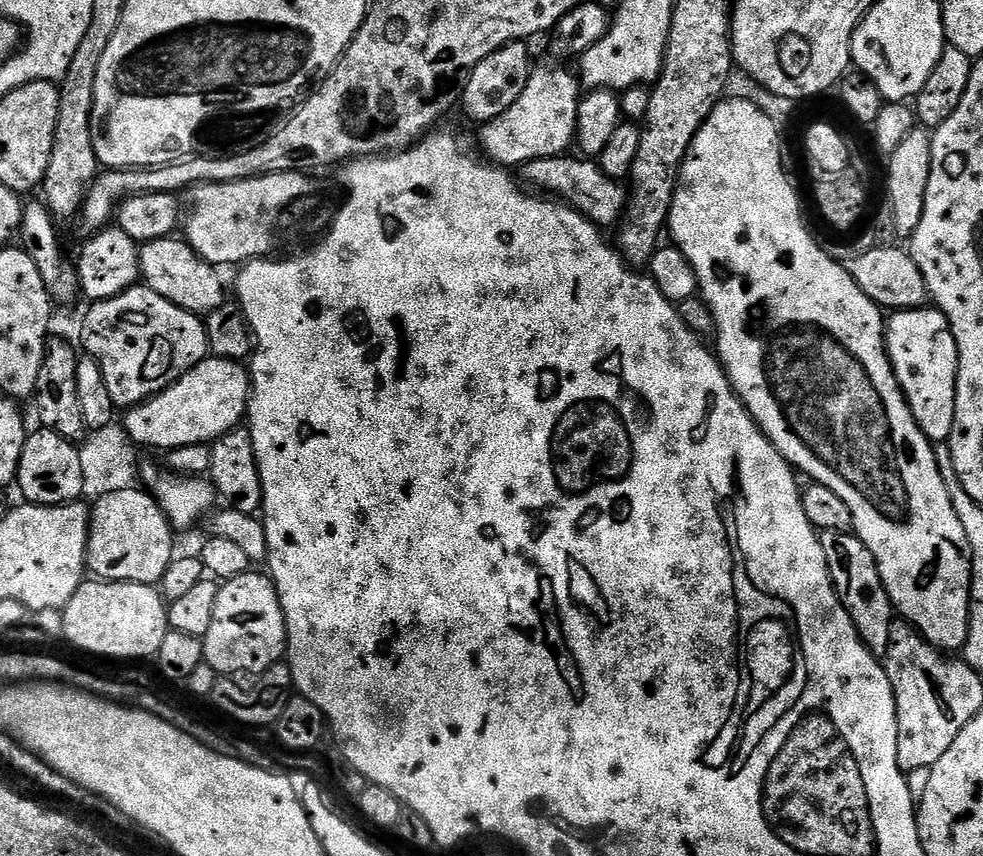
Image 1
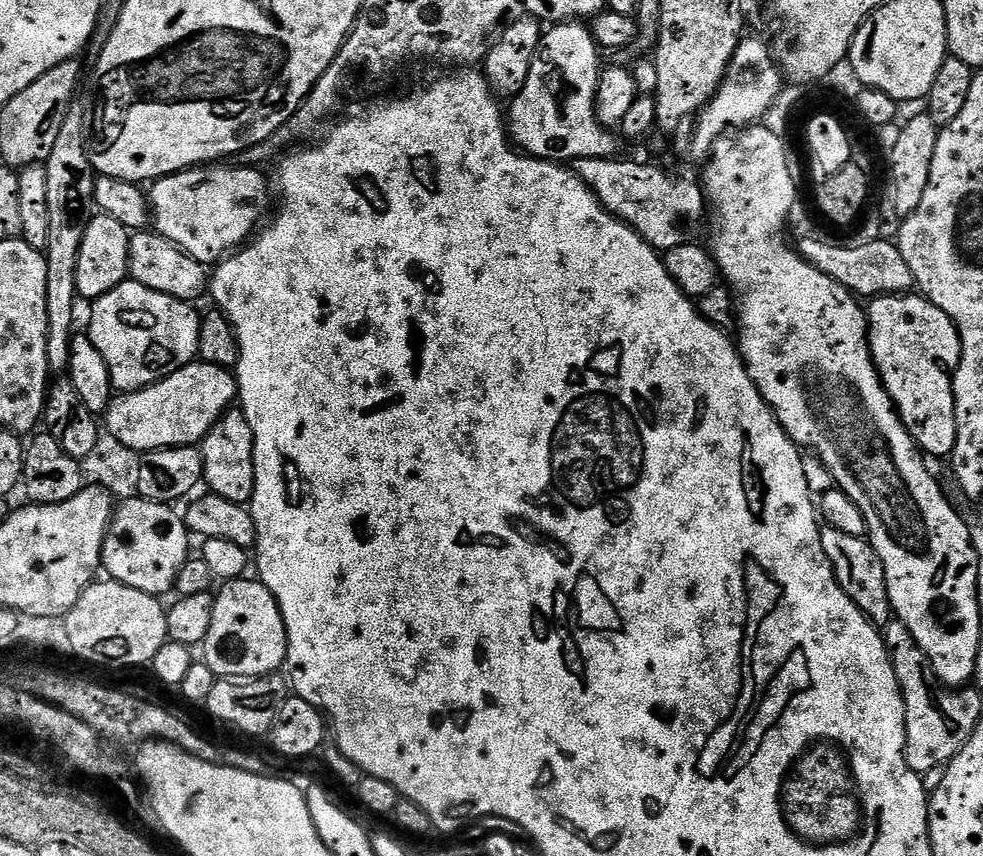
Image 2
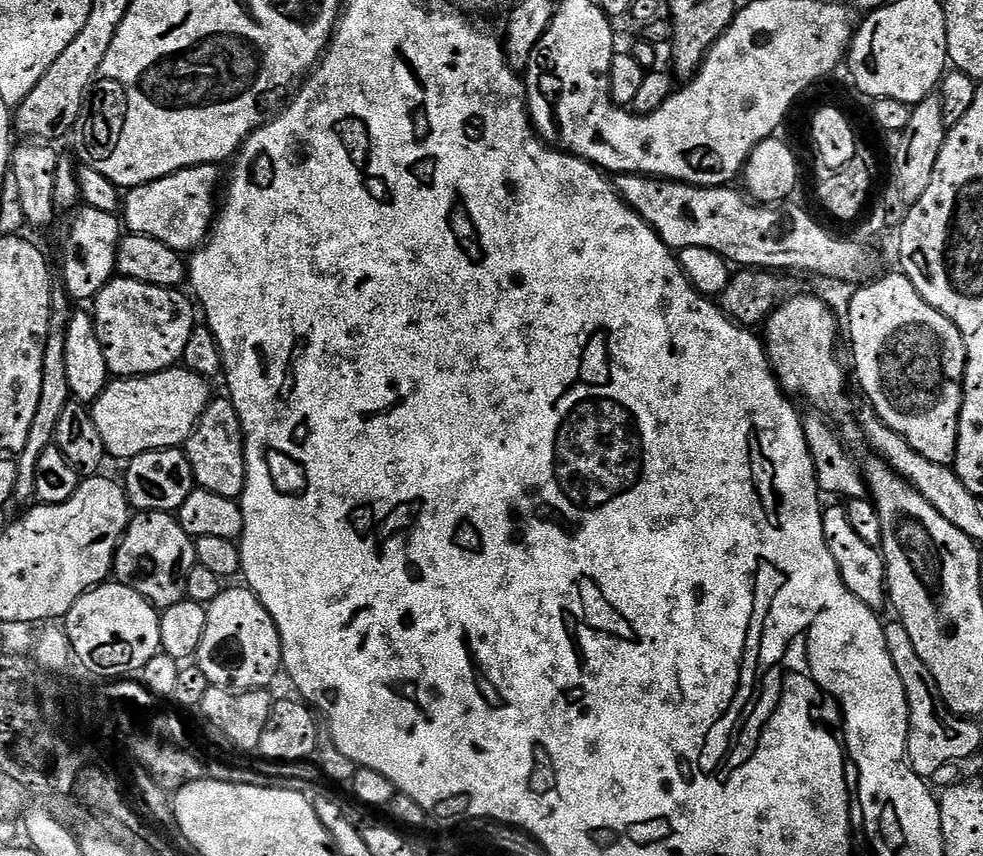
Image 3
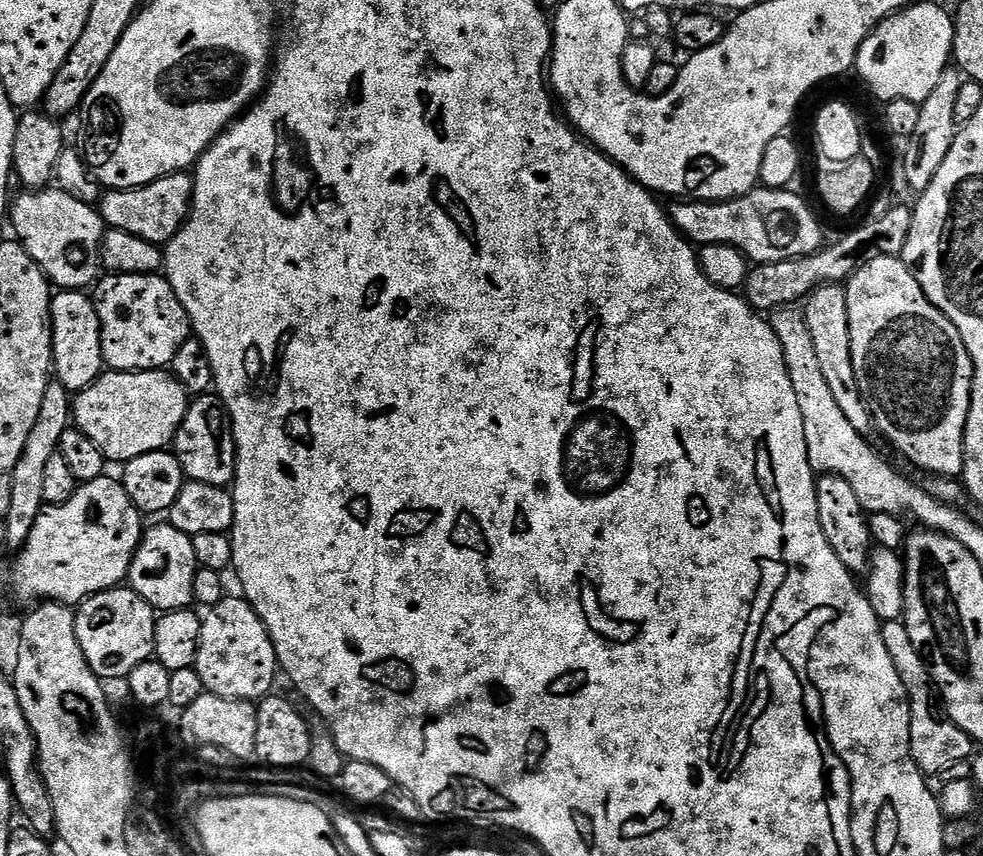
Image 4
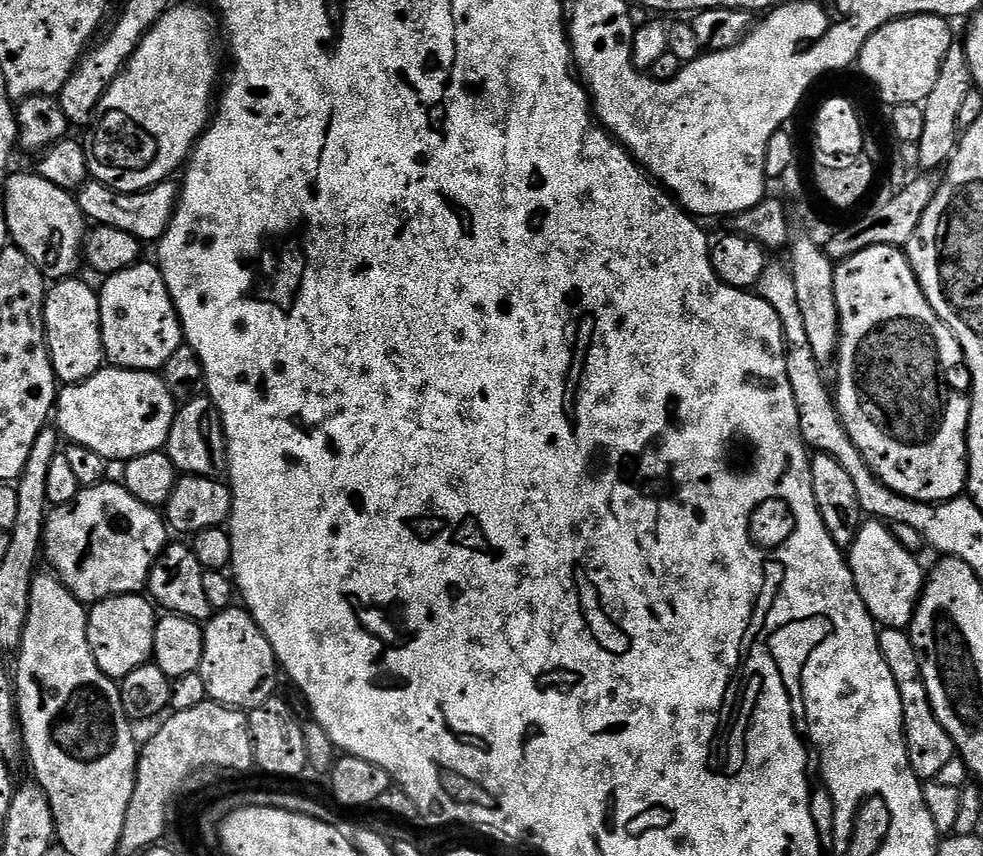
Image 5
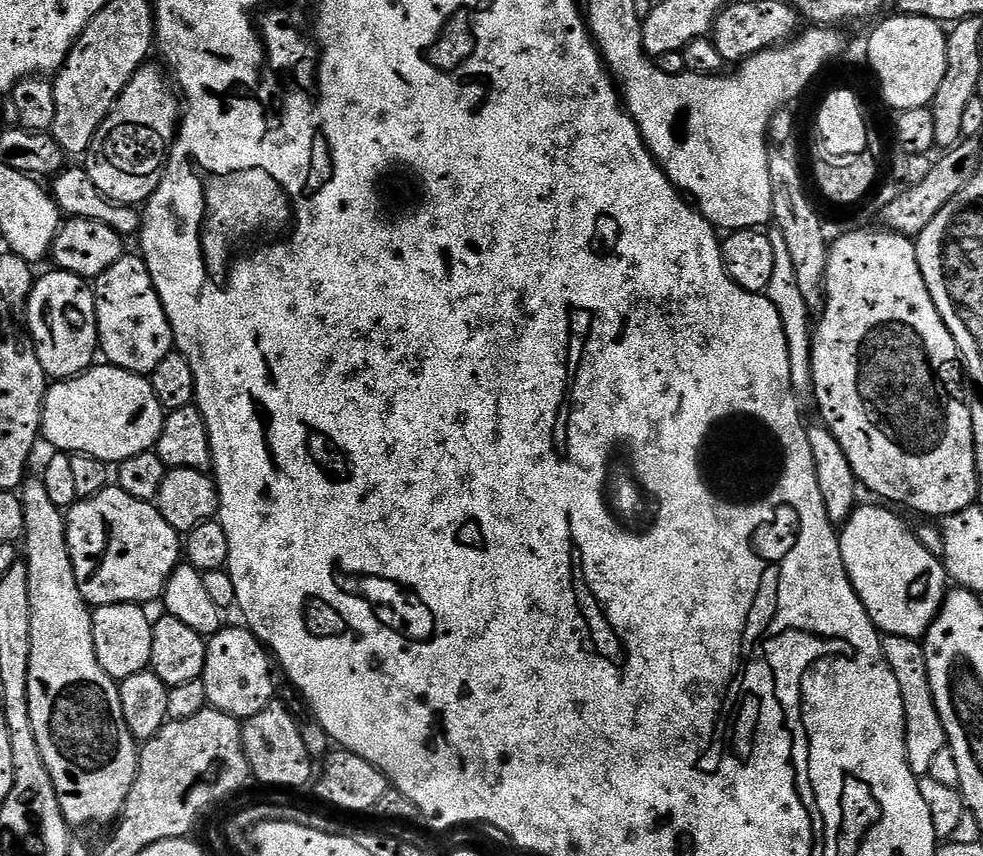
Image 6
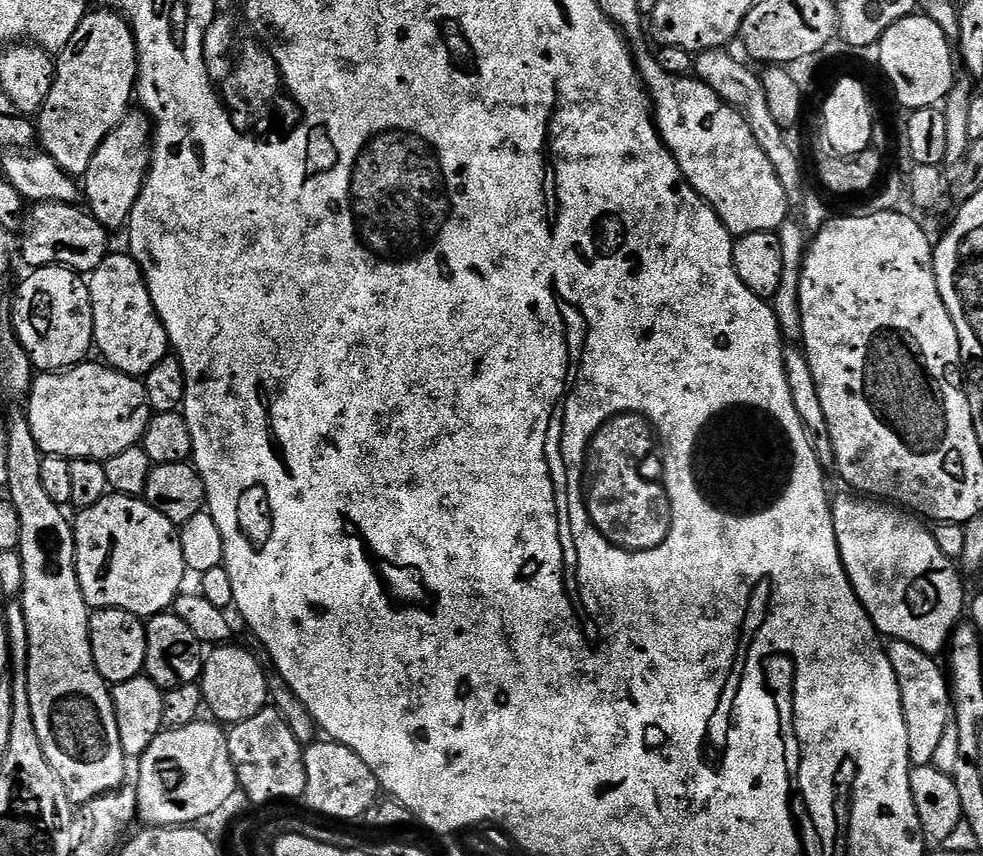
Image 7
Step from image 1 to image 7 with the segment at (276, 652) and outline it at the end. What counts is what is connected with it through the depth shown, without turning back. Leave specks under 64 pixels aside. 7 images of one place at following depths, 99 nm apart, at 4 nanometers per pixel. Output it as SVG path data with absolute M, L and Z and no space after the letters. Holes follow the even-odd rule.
M216 646L204 657L204 673L198 681L207 711L212 711L221 725L231 726L269 707L268 694L269 673L256 661L252 652L233 646Z

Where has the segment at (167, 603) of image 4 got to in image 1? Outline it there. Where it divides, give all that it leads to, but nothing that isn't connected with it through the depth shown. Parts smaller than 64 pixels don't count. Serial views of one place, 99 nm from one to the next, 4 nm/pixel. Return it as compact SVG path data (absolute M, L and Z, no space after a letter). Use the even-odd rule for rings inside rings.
M135 486L98 497L88 518L87 571L97 580L159 585L166 566L174 559L172 535L174 529L168 515L147 491Z

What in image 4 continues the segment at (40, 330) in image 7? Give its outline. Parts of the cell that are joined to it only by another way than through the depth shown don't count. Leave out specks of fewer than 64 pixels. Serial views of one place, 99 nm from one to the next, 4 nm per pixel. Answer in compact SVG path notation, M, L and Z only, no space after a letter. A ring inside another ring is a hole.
M60 290L52 297L52 366L55 379L69 394L86 390L105 371L102 354L102 334L100 319L96 313L96 301L84 290Z

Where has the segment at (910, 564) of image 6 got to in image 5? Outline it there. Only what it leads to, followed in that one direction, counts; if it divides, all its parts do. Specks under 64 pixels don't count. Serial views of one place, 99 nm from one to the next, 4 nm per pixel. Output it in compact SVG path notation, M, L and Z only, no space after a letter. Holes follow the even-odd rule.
M865 519L851 548L847 549L846 559L848 569L852 571L854 586L877 625L907 629L916 615L926 572L920 569L917 557L898 542L893 529L885 521Z

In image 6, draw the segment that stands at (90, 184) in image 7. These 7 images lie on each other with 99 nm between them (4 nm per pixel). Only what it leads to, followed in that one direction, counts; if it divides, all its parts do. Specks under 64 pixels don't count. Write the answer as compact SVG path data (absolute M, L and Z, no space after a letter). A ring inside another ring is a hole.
M148 62L130 78L86 153L86 167L94 186L117 204L140 206L147 201L160 184L160 174L176 139L182 108L173 85L170 80L168 85L164 77L165 69L160 68Z

